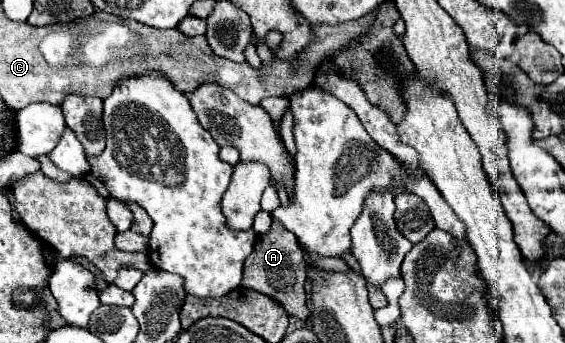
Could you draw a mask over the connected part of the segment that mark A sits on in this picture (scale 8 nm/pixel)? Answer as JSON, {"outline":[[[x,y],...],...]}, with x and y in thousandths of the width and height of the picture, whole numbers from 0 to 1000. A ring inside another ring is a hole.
{"outline":[[[483,641],[476,676],[465,682],[465,688],[455,688],[448,735],[434,758],[427,834],[480,863],[483,875],[497,880],[497,892],[504,892],[504,904],[515,921],[543,933],[550,910],[543,898],[540,828],[543,828],[543,776],[540,776],[536,729],[526,717],[522,682],[512,682],[512,671],[504,671],[497,659],[497,647]]]}

